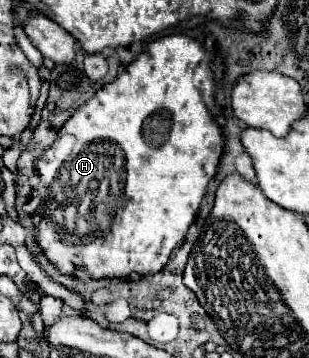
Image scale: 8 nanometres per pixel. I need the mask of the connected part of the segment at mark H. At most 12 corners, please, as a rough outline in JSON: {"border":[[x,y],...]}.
{"border":[[151,42],[37,160],[35,242],[157,274],[215,176],[213,56]]}

